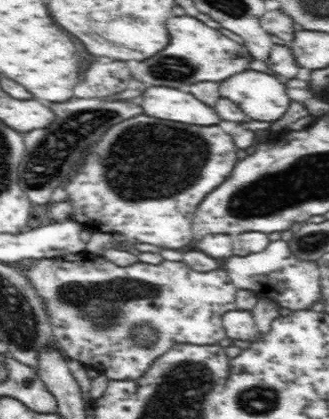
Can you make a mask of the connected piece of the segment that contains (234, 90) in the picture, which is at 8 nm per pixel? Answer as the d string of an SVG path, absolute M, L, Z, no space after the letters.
M247 69L218 85L221 97L231 99L249 119L275 122L290 106L284 82L264 72Z

